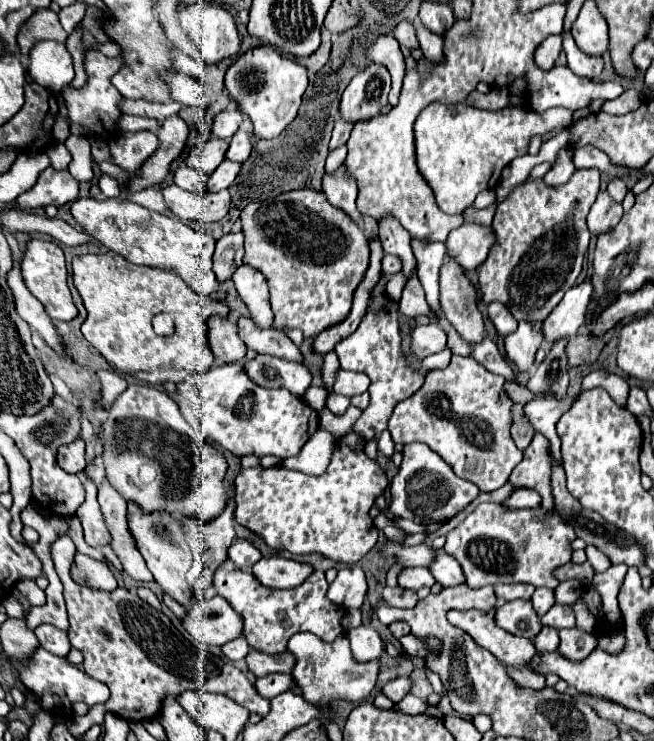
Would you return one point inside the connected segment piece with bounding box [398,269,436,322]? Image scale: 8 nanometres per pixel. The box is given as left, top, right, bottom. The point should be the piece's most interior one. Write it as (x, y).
(413, 299)

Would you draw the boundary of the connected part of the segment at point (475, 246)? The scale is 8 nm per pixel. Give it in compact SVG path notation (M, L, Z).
M463 223L459 229L451 231L447 239L447 253L455 261L459 261L465 269L479 267L493 247L493 227L481 223Z

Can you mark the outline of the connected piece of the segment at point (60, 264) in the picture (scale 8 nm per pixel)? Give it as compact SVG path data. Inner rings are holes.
M41 239L29 241L27 251L23 255L23 261L21 261L21 269L23 269L23 279L25 279L27 287L29 287L29 291L43 303L43 307L49 313L51 319L71 321L73 317L77 317L77 307L73 305L71 291L67 287L65 255L63 255L63 251L61 251L61 247L57 243L41 241Z

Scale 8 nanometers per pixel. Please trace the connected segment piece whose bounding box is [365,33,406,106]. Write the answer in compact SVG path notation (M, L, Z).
M387 33L387 35L379 35L369 47L367 47L367 57L377 61L377 63L383 63L391 75L391 90L388 96L388 102L391 106L394 106L399 97L403 78L405 76L405 60L403 53L401 53L400 44L397 43L397 39Z

